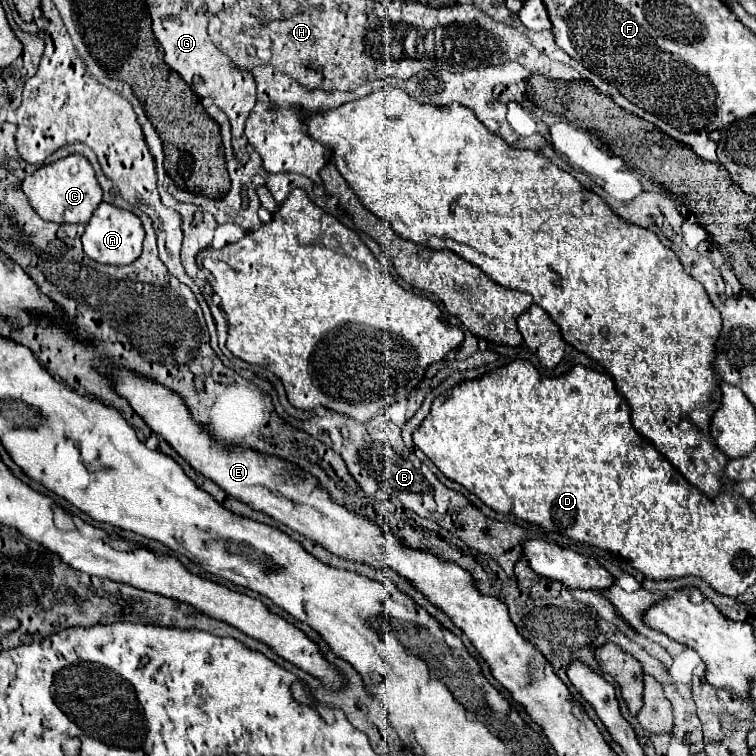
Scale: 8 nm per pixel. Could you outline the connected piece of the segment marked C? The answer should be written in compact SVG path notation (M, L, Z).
M78 154L56 160L48 166L40 166L36 172L24 178L22 190L36 210L36 214L48 222L56 224L86 224L102 202L102 190L90 162Z

